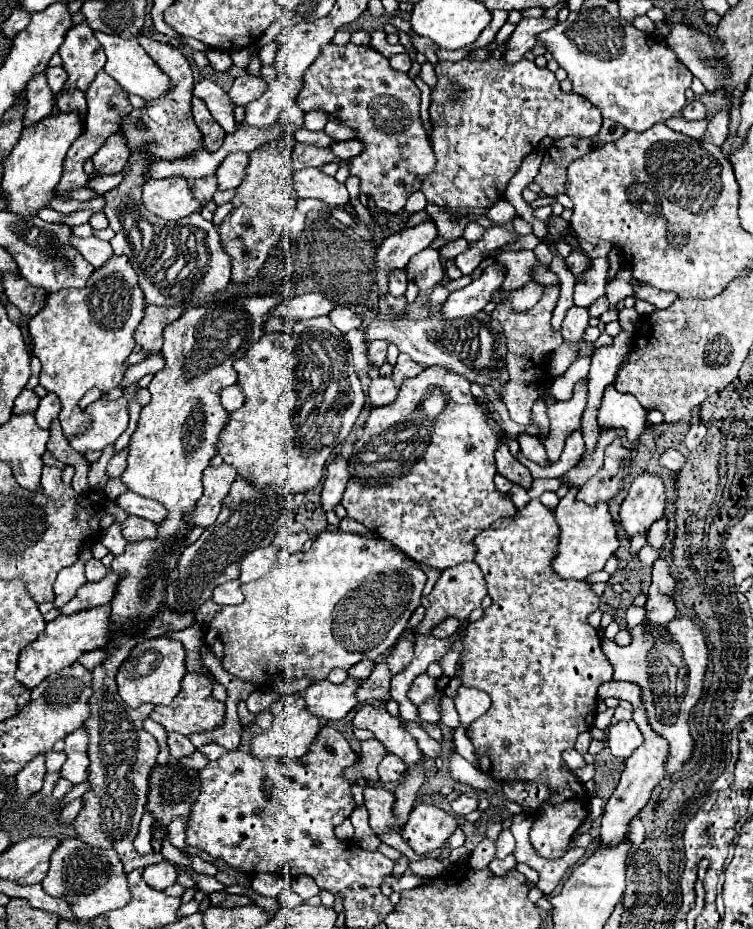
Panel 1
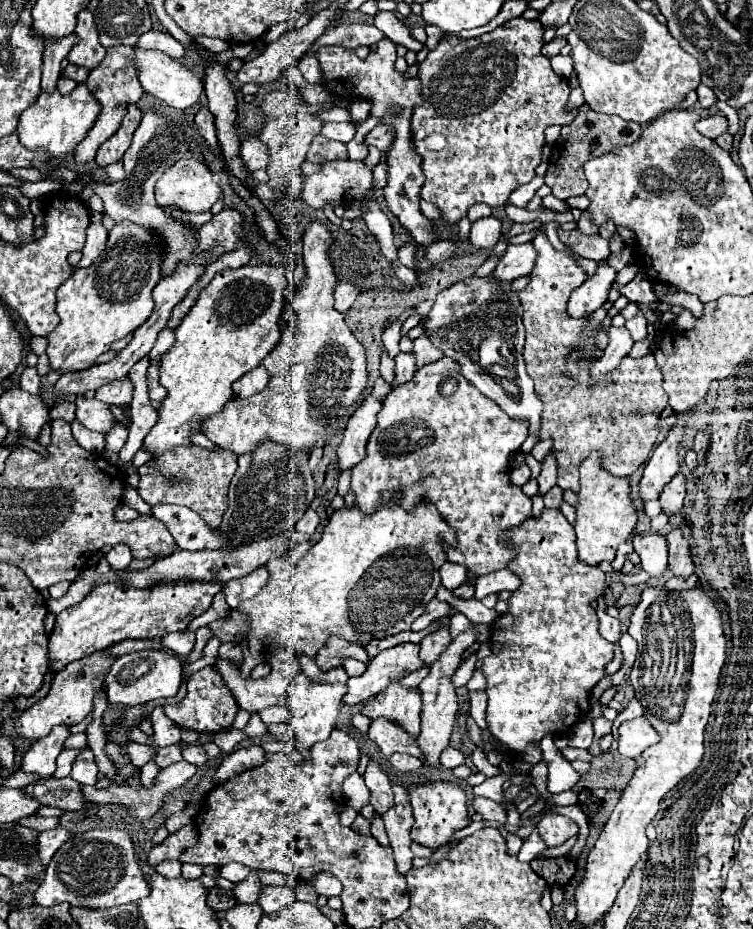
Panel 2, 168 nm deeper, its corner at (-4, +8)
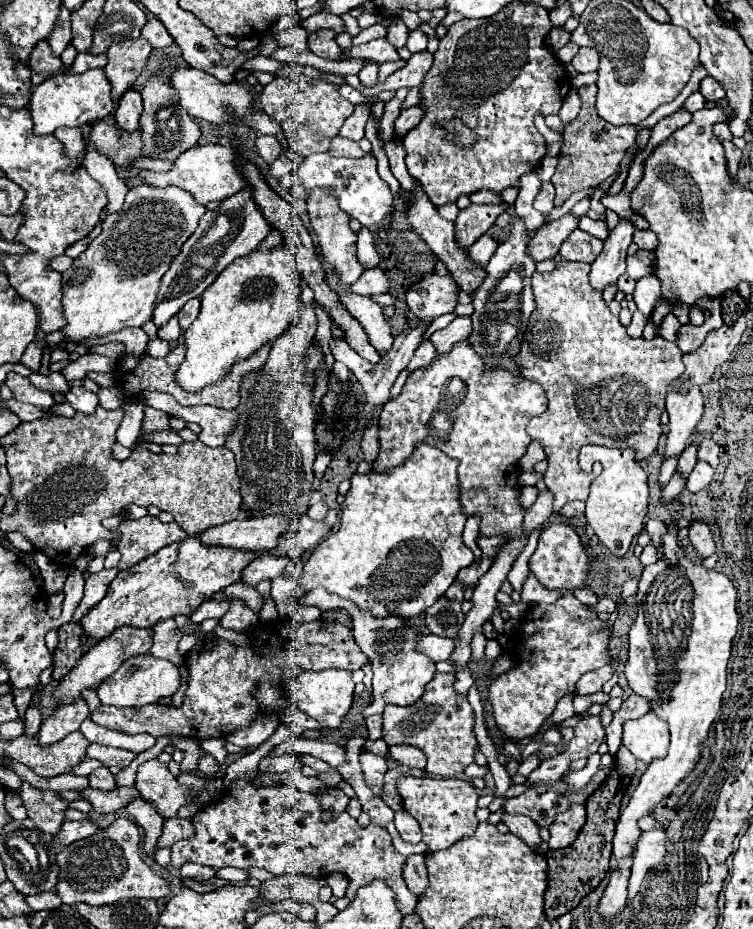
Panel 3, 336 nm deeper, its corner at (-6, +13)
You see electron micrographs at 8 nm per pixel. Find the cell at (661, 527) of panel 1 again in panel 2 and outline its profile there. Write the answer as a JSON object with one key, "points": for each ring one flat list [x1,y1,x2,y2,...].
{"points":[[676,473,676,477,672,477,672,481,664,487,664,491,660,495,664,513,676,515,682,509,682,501,684,501,684,493,686,493,684,485,686,485,686,477,682,473]]}

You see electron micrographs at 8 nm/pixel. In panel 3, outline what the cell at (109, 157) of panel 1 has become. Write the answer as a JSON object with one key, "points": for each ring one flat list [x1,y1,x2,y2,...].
{"points":[[130,90,126,92,116,108,116,126,126,130,126,132,136,132,138,130,138,118,142,114,142,96,138,90]]}

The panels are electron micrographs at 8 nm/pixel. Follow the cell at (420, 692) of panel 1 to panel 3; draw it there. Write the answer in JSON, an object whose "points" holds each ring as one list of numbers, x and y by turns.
{"points":[[440,596,436,604,426,610,426,628,436,636,454,638,460,630,460,618,464,622,460,602,450,602,444,596]]}

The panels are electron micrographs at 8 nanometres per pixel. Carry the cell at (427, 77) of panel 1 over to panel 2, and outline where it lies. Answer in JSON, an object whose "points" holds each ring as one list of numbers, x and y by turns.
{"points":[[426,25,426,33,428,33,428,41,426,41,428,49,434,49,444,35,444,31,440,27,434,27,434,25]]}

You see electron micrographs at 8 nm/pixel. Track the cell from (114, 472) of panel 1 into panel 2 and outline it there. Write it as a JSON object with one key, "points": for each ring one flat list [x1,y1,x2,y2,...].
{"points":[[146,355,128,373,128,377,134,383,134,399,130,405,132,425,130,425,130,435,128,435,126,445,120,449,120,461,118,461,120,467,124,463,128,463,134,457,134,453,144,445,144,435,148,435,148,431,158,421,158,413,150,405,150,397,148,397,148,389,146,389,146,369,148,367,150,367,150,357]]}

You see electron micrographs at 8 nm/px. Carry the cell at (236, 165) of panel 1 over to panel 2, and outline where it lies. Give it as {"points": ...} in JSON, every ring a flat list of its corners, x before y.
{"points":[[250,137,242,143,240,147,240,157,244,161,244,165,248,167,248,171,256,171,256,169,262,169,268,165,268,155,266,155,266,147,264,143,258,139,258,137]]}

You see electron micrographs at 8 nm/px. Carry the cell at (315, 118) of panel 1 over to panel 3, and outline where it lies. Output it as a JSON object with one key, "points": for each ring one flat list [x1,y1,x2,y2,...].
{"points":[[256,56,252,60,246,60,246,64,242,68,246,70,258,70,258,72,270,72,276,74,278,70,284,70,286,62,280,62,276,58,264,58,264,56]]}

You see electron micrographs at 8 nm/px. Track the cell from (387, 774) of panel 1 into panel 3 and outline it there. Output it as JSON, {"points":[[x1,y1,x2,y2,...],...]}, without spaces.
{"points":[[402,744,402,746,390,746,390,756,398,762,398,764,404,764,404,766,412,766,412,768,422,768,426,766,426,756,414,748,414,746,408,746,408,744]]}

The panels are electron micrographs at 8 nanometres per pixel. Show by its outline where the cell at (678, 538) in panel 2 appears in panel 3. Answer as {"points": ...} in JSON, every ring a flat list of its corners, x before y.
{"points":[[692,522,688,526,688,540,700,558,708,558,716,552,716,544,714,544,712,534,704,522]]}

